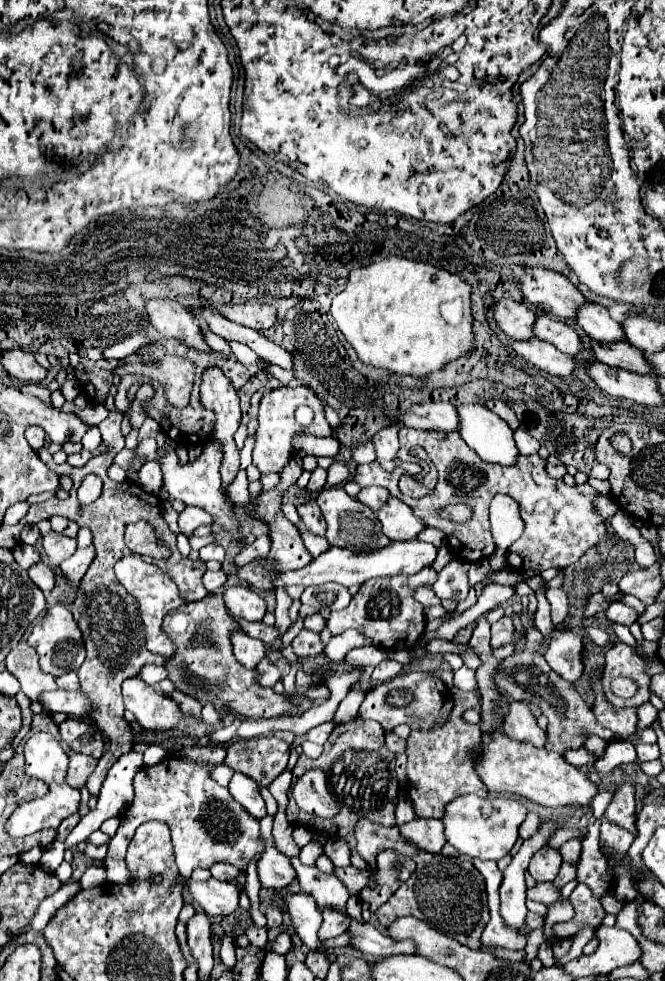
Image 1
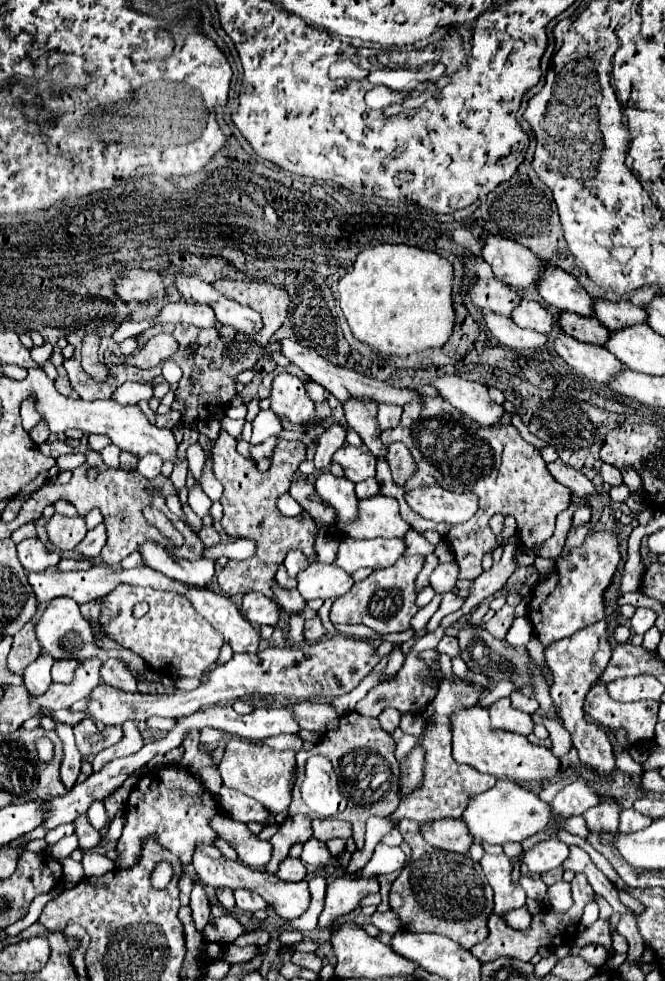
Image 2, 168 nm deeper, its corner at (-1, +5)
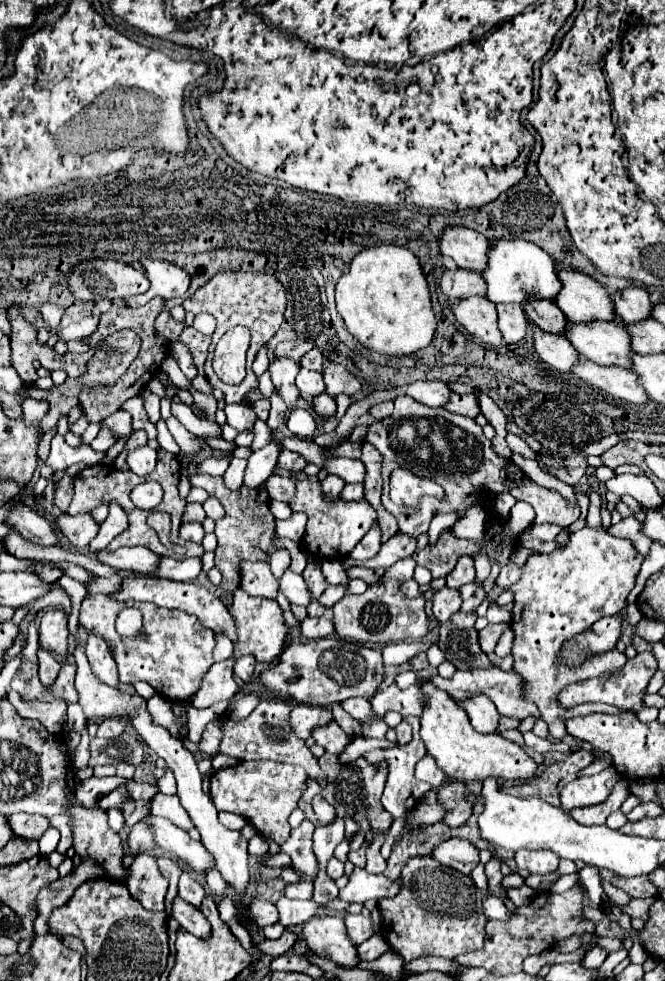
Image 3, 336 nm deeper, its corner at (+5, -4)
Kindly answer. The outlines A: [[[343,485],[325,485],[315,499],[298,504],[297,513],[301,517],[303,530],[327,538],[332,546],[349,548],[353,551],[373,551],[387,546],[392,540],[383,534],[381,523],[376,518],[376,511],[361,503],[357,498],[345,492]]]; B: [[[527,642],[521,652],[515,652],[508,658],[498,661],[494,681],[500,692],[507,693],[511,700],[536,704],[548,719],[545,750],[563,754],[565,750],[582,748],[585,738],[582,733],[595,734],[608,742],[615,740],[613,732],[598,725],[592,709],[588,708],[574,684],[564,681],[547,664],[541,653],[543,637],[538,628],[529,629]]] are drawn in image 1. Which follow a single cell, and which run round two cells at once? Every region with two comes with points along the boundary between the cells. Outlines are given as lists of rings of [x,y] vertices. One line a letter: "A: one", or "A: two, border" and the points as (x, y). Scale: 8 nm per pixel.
A: two, border (315, 498), (315, 502), (325, 521), (324, 536)
B: one

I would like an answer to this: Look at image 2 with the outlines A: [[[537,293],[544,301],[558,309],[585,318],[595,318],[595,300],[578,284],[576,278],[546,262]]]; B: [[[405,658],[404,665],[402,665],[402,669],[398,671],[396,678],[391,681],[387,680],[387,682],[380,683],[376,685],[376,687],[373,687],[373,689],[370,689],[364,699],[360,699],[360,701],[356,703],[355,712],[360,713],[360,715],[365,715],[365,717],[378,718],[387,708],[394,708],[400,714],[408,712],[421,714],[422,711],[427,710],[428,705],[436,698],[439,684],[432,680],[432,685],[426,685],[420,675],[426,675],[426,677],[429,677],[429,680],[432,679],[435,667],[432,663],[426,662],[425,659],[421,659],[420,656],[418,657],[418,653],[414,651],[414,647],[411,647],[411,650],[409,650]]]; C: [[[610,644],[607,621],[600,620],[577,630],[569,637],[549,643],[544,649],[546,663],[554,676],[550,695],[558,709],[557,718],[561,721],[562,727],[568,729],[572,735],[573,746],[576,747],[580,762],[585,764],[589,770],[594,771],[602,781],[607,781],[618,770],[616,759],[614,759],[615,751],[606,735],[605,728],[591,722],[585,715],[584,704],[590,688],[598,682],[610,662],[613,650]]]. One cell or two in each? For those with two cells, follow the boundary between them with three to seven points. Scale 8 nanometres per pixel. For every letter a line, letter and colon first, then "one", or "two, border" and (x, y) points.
A: one
B: one
C: one

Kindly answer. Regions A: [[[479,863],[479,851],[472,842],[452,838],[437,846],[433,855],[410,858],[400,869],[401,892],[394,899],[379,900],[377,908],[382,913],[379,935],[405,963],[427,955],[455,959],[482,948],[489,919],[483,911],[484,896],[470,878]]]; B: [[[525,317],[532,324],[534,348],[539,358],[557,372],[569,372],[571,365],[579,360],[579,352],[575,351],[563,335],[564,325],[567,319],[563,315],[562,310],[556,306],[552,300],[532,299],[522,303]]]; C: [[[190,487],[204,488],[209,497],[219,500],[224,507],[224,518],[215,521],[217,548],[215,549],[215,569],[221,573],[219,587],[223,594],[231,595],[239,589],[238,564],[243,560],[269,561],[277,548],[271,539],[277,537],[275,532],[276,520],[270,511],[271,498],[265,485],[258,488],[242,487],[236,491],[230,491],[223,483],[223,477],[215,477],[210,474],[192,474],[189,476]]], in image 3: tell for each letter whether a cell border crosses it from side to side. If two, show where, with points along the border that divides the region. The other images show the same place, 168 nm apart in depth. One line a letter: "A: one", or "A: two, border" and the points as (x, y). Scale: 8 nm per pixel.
A: two, border (433, 855), (439, 863), (469, 875)
B: two, border (532, 326), (537, 326), (545, 331), (559, 332), (562, 335)
C: one

